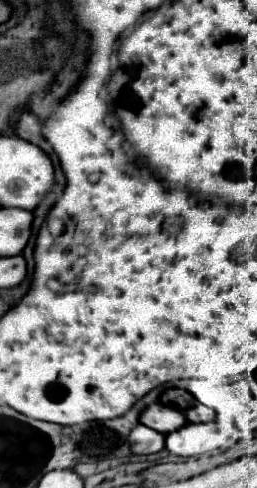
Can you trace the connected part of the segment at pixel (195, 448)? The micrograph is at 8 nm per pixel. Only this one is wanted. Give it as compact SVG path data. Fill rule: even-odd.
M186 424L176 432L166 434L166 448L176 456L200 456L212 450L218 450L218 442L214 438L216 426L208 424Z

